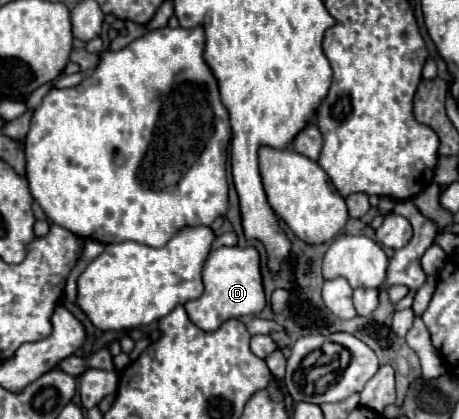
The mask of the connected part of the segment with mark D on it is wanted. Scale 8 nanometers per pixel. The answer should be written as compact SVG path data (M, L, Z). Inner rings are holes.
M218 248L214 250L202 268L204 292L200 298L188 300L184 304L190 320L204 332L214 332L218 326L230 318L240 318L248 314L258 314L266 306L262 278L260 278L260 256L256 248Z

